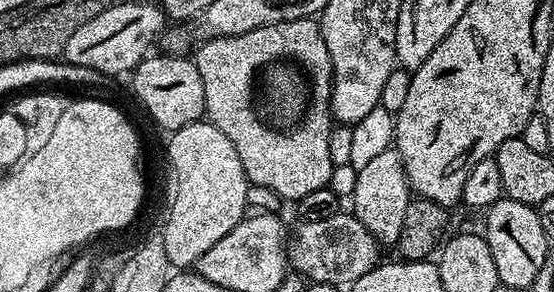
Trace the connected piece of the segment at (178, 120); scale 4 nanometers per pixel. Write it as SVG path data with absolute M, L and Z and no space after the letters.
M147 56L132 71L134 94L142 106L166 129L173 132L199 121L205 115L204 84L200 84L200 72L186 56Z

